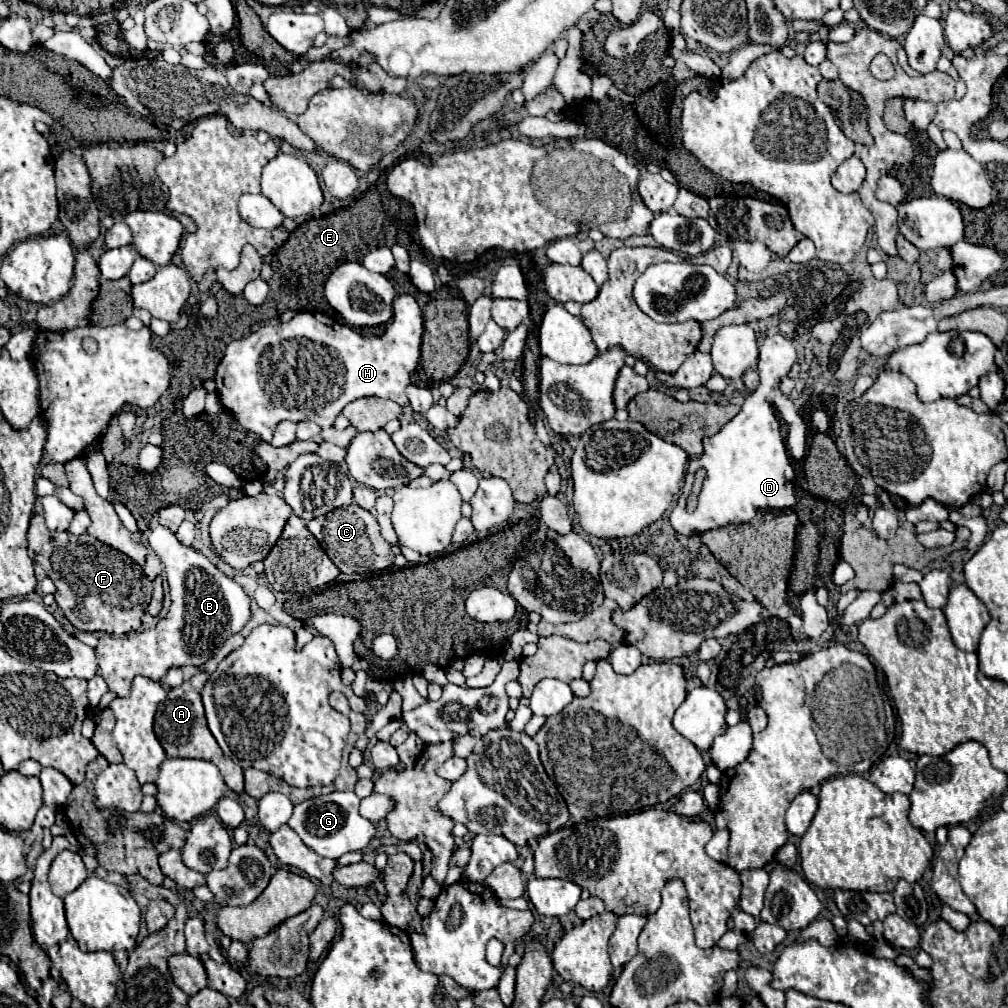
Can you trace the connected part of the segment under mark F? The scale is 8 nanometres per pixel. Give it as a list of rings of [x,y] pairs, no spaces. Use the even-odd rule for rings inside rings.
[[[34,513],[28,527],[28,547],[34,551],[34,561],[56,585],[56,603],[64,617],[82,631],[130,633],[140,627],[140,619],[150,603],[152,583],[142,573],[142,567],[128,555],[104,545],[88,533],[72,535],[68,531],[50,531],[42,515]]]

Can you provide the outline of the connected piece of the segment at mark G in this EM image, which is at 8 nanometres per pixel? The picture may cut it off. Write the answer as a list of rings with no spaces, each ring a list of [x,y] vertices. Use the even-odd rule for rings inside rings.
[[[332,791],[328,795],[310,797],[294,805],[294,813],[288,821],[288,827],[294,829],[298,837],[304,841],[304,845],[316,851],[318,855],[338,859],[344,853],[362,851],[376,833],[374,825],[358,813],[358,805],[360,805],[360,799],[356,797],[356,793]]]

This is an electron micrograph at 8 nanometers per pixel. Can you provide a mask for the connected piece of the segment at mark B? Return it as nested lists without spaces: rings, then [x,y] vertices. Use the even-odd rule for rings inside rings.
[[[156,525],[150,531],[148,543],[166,567],[172,605],[168,615],[160,619],[154,629],[130,633],[126,637],[100,637],[96,645],[98,675],[118,697],[128,697],[136,675],[150,681],[160,681],[172,667],[202,667],[228,637],[242,631],[242,627],[250,621],[250,595],[204,555],[182,545],[174,533],[162,525]]]

